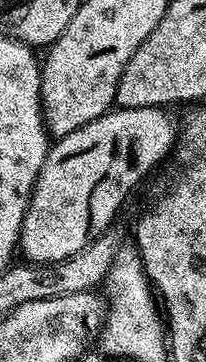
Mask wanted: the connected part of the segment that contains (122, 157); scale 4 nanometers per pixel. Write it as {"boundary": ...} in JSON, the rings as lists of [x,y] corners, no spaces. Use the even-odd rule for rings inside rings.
{"boundary":[[[117,107],[116,109],[110,109],[105,114],[95,117],[95,121],[87,121],[87,125],[83,125],[79,129],[75,129],[75,133],[67,133],[60,136],[50,146],[47,157],[43,161],[43,165],[39,169],[39,177],[35,181],[33,186],[33,196],[29,199],[29,208],[27,213],[23,217],[23,225],[21,226],[21,241],[19,244],[20,254],[25,254],[24,257],[30,264],[35,263],[49,263],[63,261],[65,258],[71,258],[75,253],[79,253],[83,249],[83,245],[87,245],[96,239],[97,236],[105,234],[114,226],[113,218],[121,211],[121,206],[125,203],[125,198],[132,193],[137,187],[137,182],[140,181],[144,175],[149,175],[157,166],[161,163],[161,158],[165,154],[174,150],[179,134],[178,120],[173,120],[169,116],[170,112],[164,107]]]}

